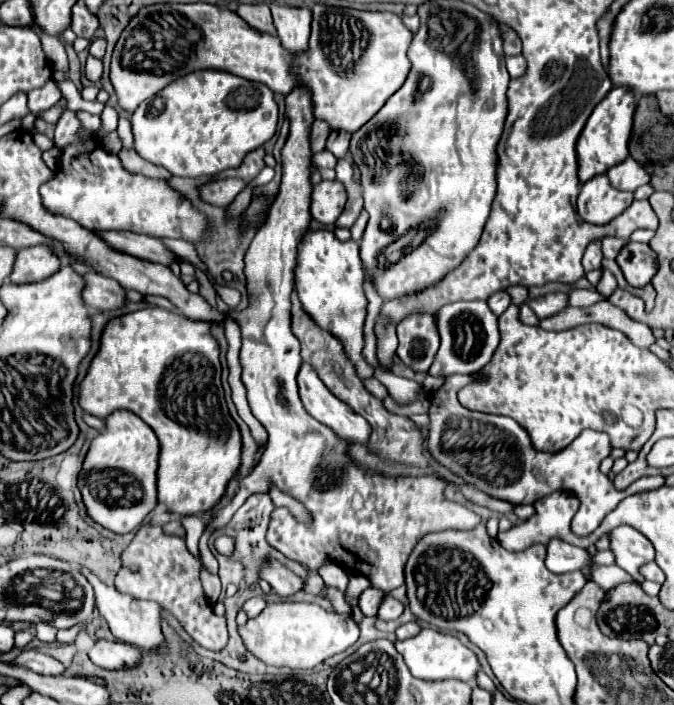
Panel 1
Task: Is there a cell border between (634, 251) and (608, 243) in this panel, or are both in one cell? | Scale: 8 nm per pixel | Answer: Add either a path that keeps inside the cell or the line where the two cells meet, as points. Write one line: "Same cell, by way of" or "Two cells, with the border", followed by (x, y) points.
Two cells, with the border (616, 260), (617, 256), (619, 255), (619, 252), (630, 241)

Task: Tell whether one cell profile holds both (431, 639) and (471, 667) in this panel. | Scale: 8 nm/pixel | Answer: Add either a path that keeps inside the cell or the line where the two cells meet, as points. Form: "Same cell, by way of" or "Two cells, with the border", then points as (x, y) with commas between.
Same cell, by way of (469, 667)

